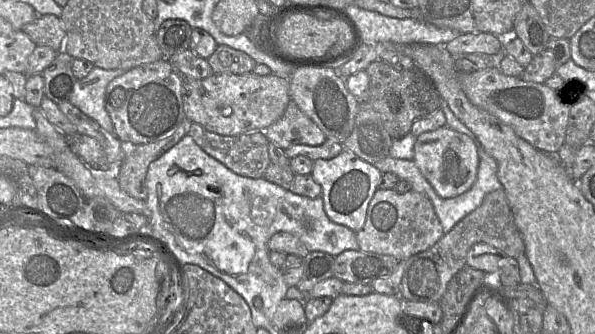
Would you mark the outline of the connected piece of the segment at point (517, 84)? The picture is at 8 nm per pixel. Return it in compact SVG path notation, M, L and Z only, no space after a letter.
M498 67L457 73L457 79L472 104L510 126L536 149L547 154L557 154L565 143L571 102L561 100L561 95L545 84L504 75Z

